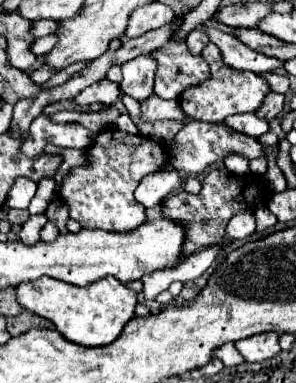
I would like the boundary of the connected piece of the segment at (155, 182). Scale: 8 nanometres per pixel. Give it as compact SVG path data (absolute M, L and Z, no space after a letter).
M175 170L152 172L152 174L142 178L142 182L138 184L134 196L144 208L152 208L152 206L158 206L164 196L176 192L176 188L180 188L182 185L182 178Z

